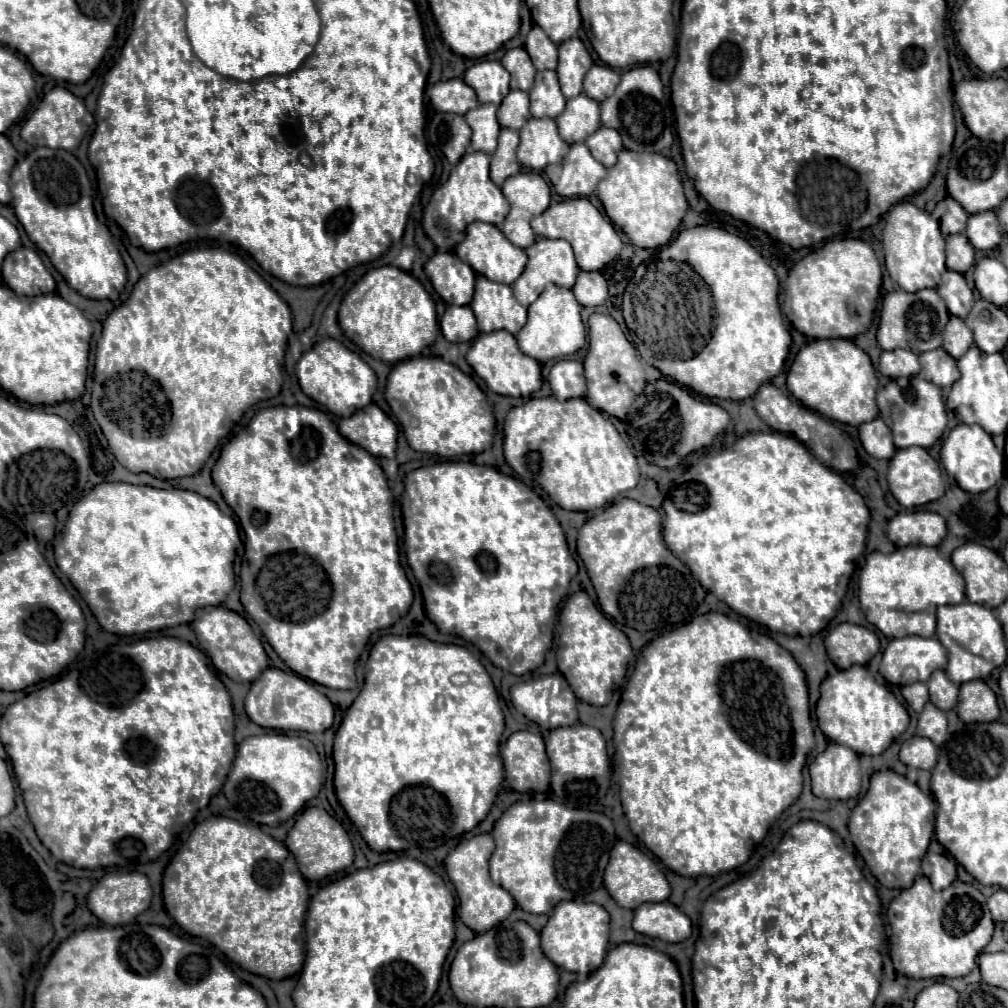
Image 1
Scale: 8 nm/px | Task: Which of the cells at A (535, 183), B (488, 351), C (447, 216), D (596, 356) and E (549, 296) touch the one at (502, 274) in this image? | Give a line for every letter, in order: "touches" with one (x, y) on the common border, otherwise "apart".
A: touches (510, 241)
B: apart
C: touches (474, 222)
D: apart
E: apart

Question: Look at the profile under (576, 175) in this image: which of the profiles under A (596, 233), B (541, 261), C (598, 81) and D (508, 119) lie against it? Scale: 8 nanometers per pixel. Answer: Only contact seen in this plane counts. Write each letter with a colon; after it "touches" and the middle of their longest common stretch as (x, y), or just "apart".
A: touches (576, 196)
B: apart
C: apart
D: apart

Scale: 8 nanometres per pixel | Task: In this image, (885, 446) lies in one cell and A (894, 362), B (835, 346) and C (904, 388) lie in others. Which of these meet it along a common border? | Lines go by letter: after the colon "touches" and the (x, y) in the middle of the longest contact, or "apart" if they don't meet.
A: apart
B: touches (868, 421)
C: touches (890, 430)

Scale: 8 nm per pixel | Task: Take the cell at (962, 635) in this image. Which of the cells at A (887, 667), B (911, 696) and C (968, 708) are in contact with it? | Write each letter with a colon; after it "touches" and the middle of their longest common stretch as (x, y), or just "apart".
A: touches (945, 648)
B: apart
C: touches (971, 679)

